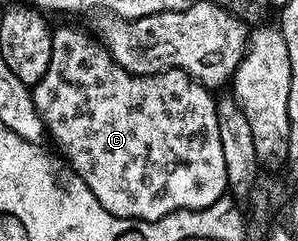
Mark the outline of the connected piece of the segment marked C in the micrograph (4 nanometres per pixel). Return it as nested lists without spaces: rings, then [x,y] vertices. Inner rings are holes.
[[[56,27],[52,32],[52,52],[50,53],[50,65],[48,71],[31,88],[32,100],[38,109],[38,113],[44,122],[44,130],[60,146],[62,154],[68,158],[68,163],[73,167],[75,178],[82,182],[98,197],[102,209],[109,211],[120,219],[135,221],[144,219],[151,221],[161,219],[175,211],[197,211],[214,205],[229,190],[226,177],[226,157],[222,157],[222,137],[218,137],[218,113],[216,112],[217,96],[204,84],[192,79],[185,71],[158,71],[155,75],[131,75],[126,69],[122,69],[112,59],[112,54],[103,42],[91,39],[84,31],[76,27]]]

